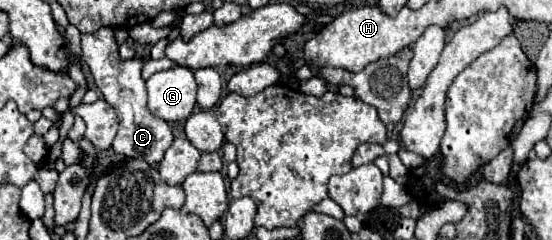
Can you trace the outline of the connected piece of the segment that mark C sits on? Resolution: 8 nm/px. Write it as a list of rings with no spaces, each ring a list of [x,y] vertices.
[[[101,26],[93,34],[83,34],[81,48],[83,48],[81,58],[91,68],[97,88],[101,90],[105,102],[115,108],[115,114],[121,122],[119,132],[113,140],[113,150],[127,158],[141,158],[149,164],[161,162],[165,150],[173,142],[173,132],[165,120],[153,116],[147,110],[147,90],[145,90],[145,80],[141,78],[145,58],[123,60],[119,56],[119,44],[115,40],[114,29],[107,26]]]

